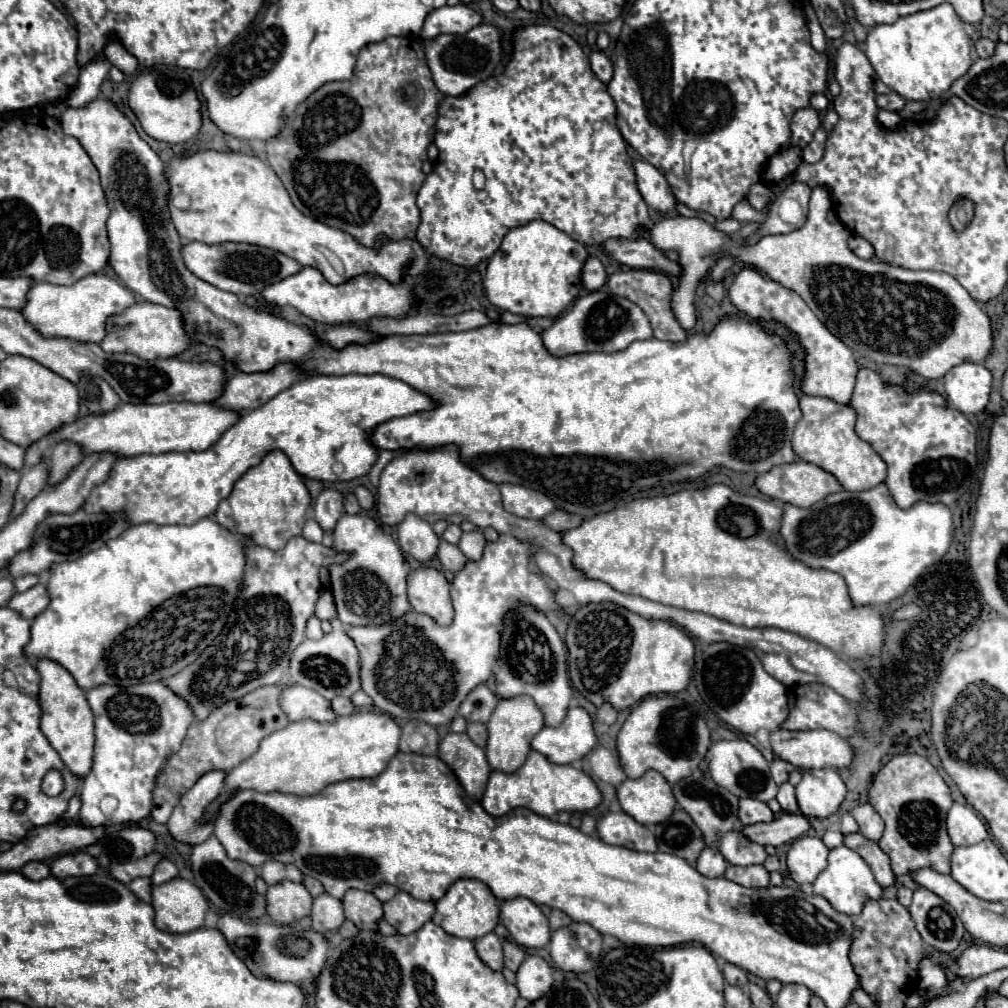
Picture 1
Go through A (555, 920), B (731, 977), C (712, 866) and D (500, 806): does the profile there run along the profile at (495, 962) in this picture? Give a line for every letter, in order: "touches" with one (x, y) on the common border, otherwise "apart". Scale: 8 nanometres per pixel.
A: apart
B: apart
C: apart
D: apart

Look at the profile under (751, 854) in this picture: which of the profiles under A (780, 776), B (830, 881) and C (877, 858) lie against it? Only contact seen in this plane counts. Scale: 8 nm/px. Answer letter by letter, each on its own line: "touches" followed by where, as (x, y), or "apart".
A: apart
B: apart
C: apart

